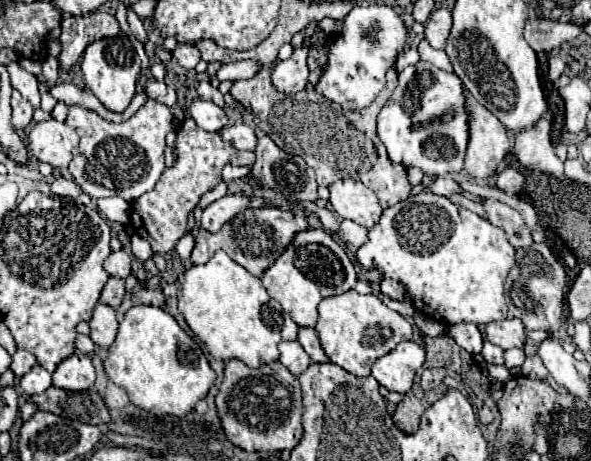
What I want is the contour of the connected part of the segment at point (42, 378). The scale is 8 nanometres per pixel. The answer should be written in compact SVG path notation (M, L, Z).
M40 365L32 367L32 369L20 379L20 389L22 389L26 395L44 393L50 385L52 385L52 375L50 375L48 371L44 371L44 367L40 367Z

